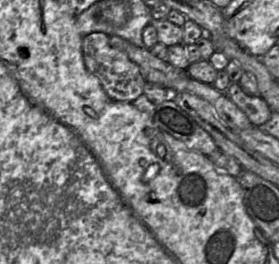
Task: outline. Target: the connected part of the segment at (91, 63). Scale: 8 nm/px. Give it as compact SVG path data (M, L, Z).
M92 32L82 38L82 54L88 71L100 82L106 94L114 100L133 102L143 94L145 80L139 66L122 50L110 44L110 36Z

